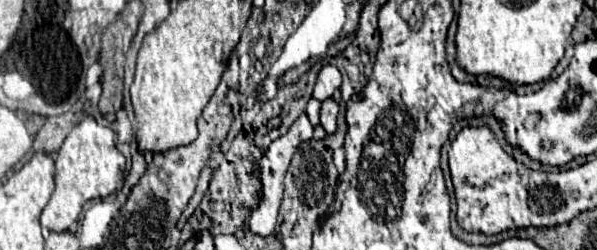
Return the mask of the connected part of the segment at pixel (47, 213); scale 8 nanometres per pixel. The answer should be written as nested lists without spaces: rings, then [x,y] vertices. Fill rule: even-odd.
[[[84,117],[64,139],[60,151],[56,153],[56,189],[42,211],[40,223],[48,231],[70,231],[86,201],[96,197],[112,195],[124,171],[124,155],[116,149],[116,135],[112,129],[98,125],[92,117]]]

